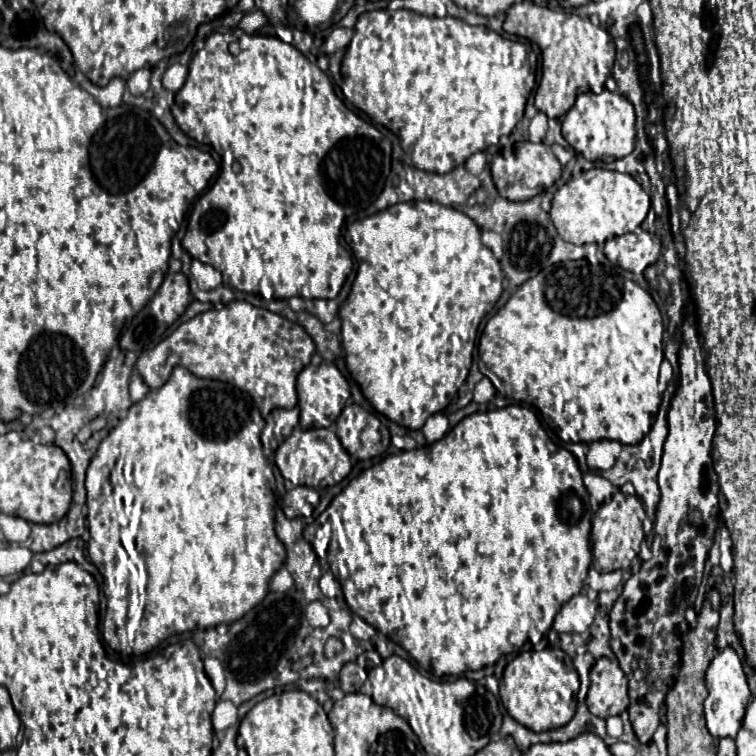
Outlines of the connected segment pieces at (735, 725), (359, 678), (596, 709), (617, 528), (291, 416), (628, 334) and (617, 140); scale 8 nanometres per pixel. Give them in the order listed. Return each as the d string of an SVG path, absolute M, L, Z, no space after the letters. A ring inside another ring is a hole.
M727 646L725 650L719 650L717 656L711 660L707 674L705 674L705 682L709 690L709 696L705 700L705 718L707 718L707 728L711 736L713 738L725 738L725 736L735 738L741 728L739 720L743 720L743 712L747 706L747 700L751 698L751 690L749 690L741 660L731 646Z
M349 662L343 666L339 674L339 686L343 692L359 692L368 676L367 670L361 668L356 662Z
M609 658L597 660L589 678L591 685L587 692L587 706L595 716L607 718L627 710L627 678L617 662Z
M615 492L609 504L601 504L601 508L593 516L591 542L593 542L593 566L597 572L613 572L613 570L629 570L629 564L639 554L639 546L645 540L643 534L645 510L637 496L627 496L623 492Z
M275 408L266 418L261 432L261 443L266 450L275 451L280 443L291 436L293 428L299 424L299 408L285 410Z
M581 258L577 262L567 262L567 264L543 268L543 272L539 272L537 276L527 280L523 286L519 286L519 290L507 300L507 304L503 308L499 308L497 314L491 316L489 322L485 324L477 345L480 355L478 365L481 373L489 378L495 386L497 394L507 395L505 397L533 406L549 426L557 428L557 436L563 442L617 440L621 444L639 444L647 436L647 432L651 430L651 424L655 420L655 412L659 410L659 402L661 402L661 394L657 388L659 366L663 362L661 338L663 338L663 318L661 318L661 312L659 312L655 300L651 298L651 294L645 292L639 284L607 272L607 268L599 260L589 262L589 260Z
M585 92L577 96L575 106L565 114L563 120L563 138L569 142L569 146L583 154L587 160L595 162L603 156L613 158L625 158L635 148L635 110L633 104L615 92Z

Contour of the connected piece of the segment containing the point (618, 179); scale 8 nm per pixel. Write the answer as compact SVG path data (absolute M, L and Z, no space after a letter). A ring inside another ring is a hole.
M591 168L557 190L549 216L563 240L571 244L603 244L613 236L635 232L651 205L649 194L629 174Z

